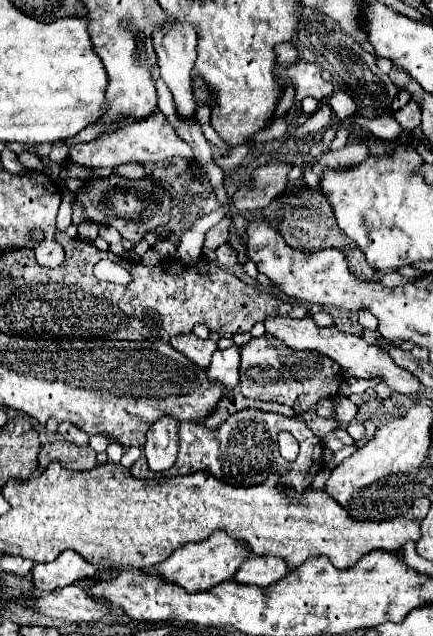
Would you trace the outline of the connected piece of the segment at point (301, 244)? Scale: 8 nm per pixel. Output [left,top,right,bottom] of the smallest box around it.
[263,189,375,279]

